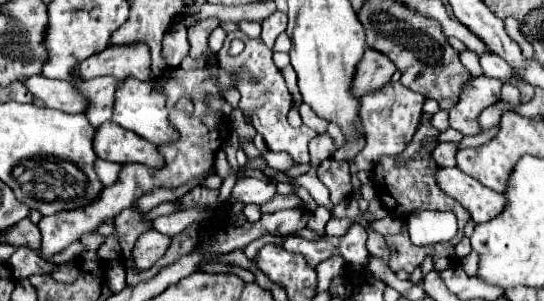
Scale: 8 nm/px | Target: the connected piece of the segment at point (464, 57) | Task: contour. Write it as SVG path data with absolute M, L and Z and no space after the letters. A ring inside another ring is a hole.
M464 49L460 51L460 61L462 65L472 73L472 75L482 75L482 69L480 69L480 63L478 63L478 55L470 49Z

